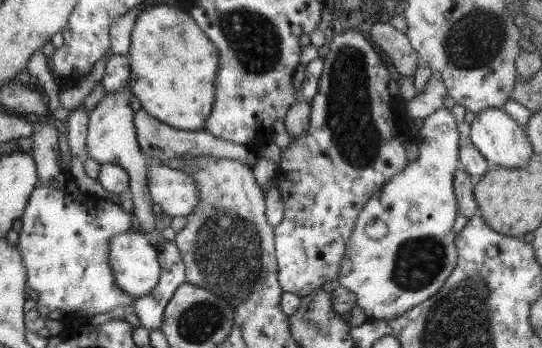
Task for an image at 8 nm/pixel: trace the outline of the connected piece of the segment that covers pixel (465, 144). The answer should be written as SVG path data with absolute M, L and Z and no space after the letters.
M459 122L456 124L458 129L458 157L459 167L466 172L471 180L483 176L489 169L487 167L486 159L477 151L471 143L469 132L470 124Z

